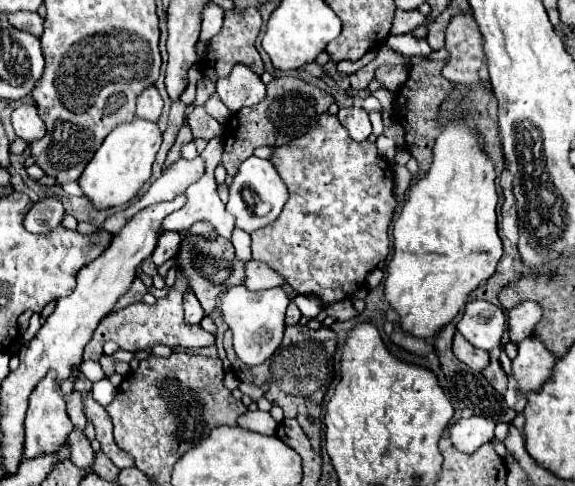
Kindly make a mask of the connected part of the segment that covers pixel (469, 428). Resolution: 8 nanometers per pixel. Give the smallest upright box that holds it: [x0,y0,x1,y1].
[450,416,496,454]

